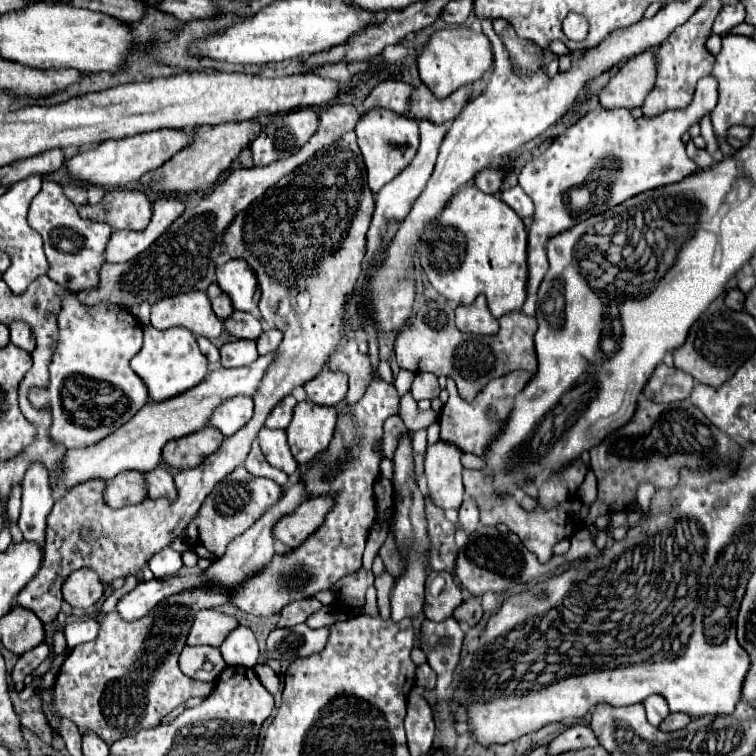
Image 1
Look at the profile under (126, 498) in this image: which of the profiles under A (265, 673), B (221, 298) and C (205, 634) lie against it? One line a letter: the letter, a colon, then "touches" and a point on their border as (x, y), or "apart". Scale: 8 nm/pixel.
A: apart
B: apart
C: apart

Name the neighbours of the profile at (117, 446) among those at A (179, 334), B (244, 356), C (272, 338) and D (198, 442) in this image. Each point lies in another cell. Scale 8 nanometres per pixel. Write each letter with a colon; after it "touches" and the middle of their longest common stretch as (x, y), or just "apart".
A: touches (182, 392)
B: touches (237, 367)
C: touches (267, 353)
D: touches (179, 437)

